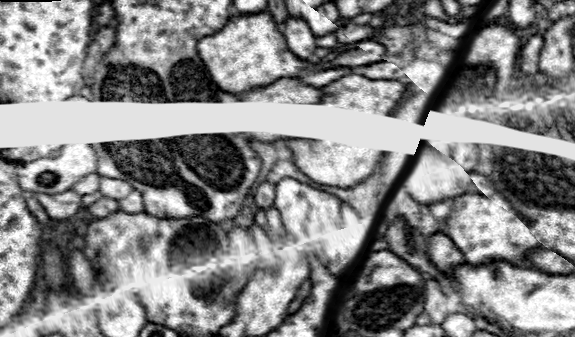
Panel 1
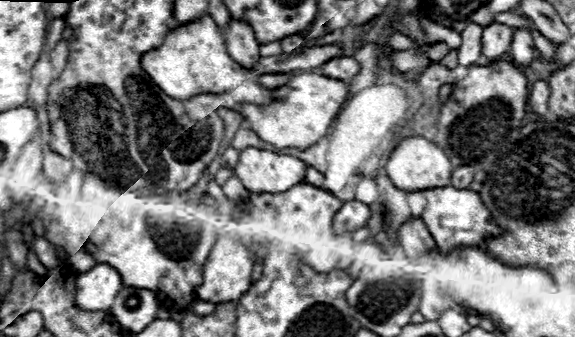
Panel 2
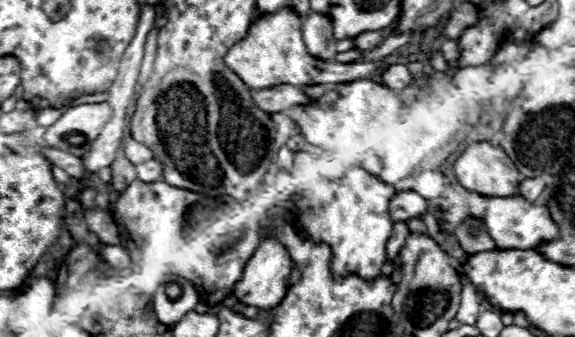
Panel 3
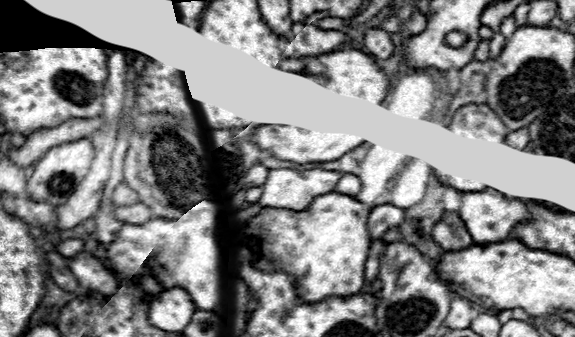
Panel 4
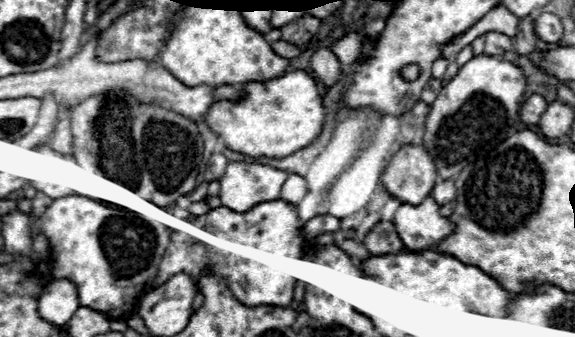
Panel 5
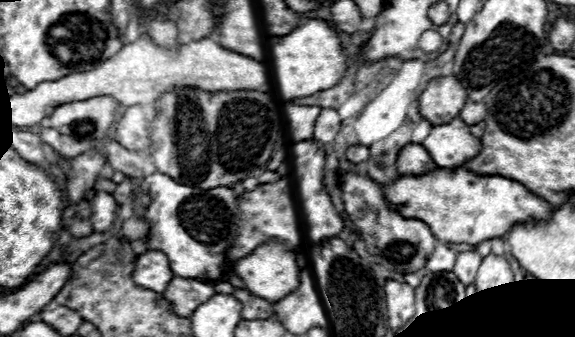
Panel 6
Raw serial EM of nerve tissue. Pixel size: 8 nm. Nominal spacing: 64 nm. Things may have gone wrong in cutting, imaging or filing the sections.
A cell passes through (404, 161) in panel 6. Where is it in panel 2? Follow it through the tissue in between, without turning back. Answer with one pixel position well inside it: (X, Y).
(415, 238)

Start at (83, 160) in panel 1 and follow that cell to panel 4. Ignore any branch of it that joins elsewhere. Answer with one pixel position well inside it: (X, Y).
(60, 172)

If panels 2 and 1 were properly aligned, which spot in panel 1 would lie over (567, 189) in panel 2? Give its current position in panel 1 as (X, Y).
(574, 168)

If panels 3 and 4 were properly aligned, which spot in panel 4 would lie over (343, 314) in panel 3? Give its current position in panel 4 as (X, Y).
(320, 330)

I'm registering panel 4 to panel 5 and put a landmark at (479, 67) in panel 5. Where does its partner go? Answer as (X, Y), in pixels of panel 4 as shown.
(527, 31)

